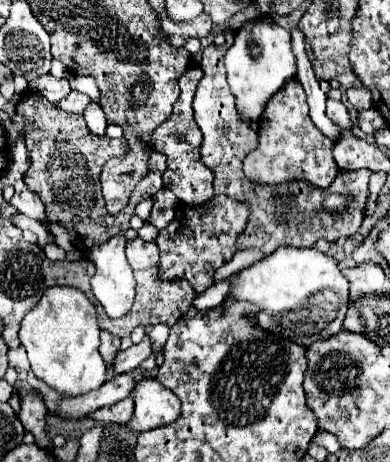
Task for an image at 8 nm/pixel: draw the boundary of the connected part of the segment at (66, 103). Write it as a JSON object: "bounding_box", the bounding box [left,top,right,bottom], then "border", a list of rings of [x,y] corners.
{"bounding_box":[58,90,92,114],"border":[[[72,90],[62,102],[58,102],[58,108],[68,110],[68,112],[78,112],[78,114],[82,114],[90,102],[92,102],[92,100],[90,100],[86,94],[80,94],[80,92],[74,92],[74,90]]]}

